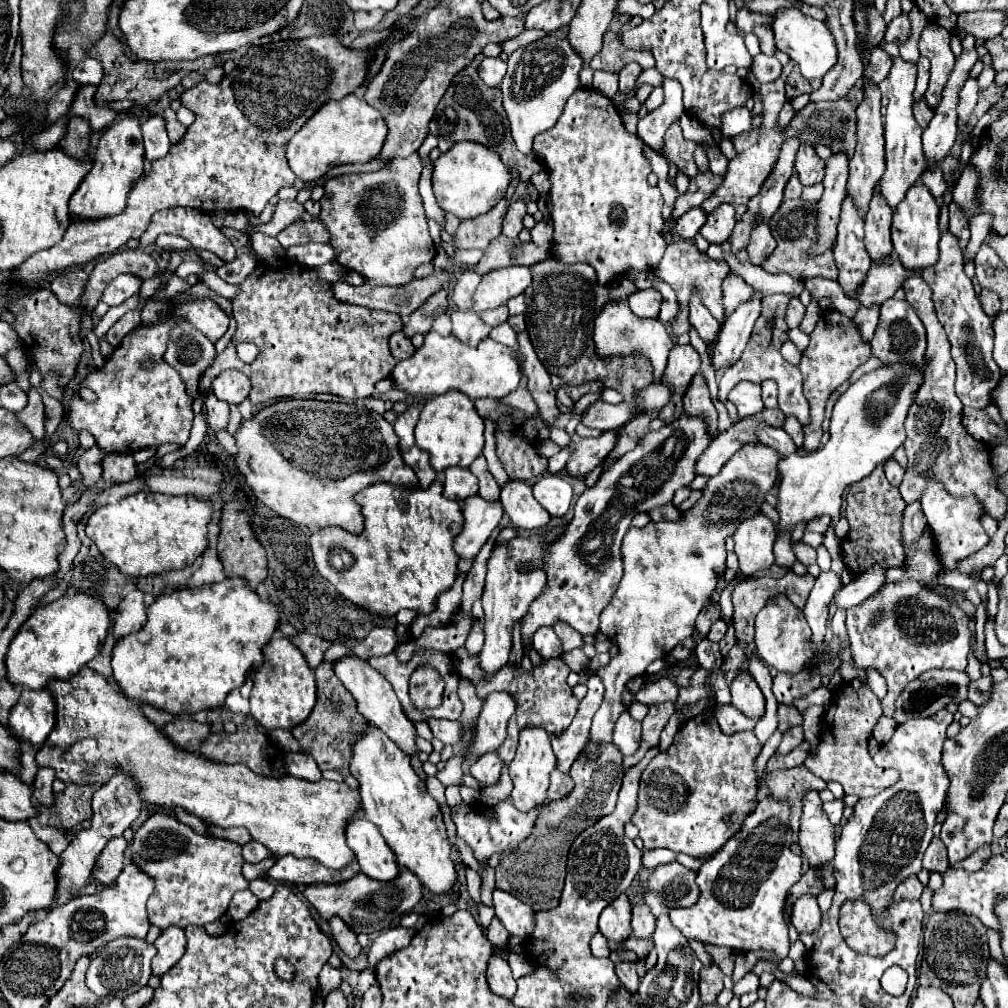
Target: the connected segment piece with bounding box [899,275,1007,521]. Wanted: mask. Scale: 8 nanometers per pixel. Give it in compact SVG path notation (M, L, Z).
M913 275L903 283L903 291L905 301L909 301L909 305L917 311L919 319L927 329L929 345L925 355L929 365L925 369L923 385L905 419L907 439L903 445L909 457L909 465L905 479L899 487L901 497L907 503L913 503L923 495L927 481L935 481L941 483L953 497L977 497L981 509L993 519L1001 521L1007 515L1007 495L997 485L999 477L993 473L989 461L991 447L987 453L987 443L973 439L963 427L963 403L955 393L955 365L949 355L949 341L935 315L929 287L919 275Z

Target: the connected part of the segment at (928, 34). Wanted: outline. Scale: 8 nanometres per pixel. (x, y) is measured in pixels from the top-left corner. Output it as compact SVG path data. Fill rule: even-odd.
M927 25L919 39L919 51L931 59L931 79L925 97L929 105L937 107L955 65L955 55L949 47L949 31L937 25Z

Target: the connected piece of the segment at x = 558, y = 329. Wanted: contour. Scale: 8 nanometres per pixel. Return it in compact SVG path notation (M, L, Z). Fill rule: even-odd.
M545 259L545 261L531 265L531 275L533 275L533 283L525 291L525 303L527 303L525 321L527 321L529 339L535 347L537 357L545 365L545 369L551 375L559 375L565 385L579 387L583 383L601 381L603 387L619 391L623 395L625 403L639 401L639 391L645 389L647 385L655 383L653 367L649 365L649 361L645 361L643 357L629 357L629 361L605 361L593 353L591 323L593 323L593 311L595 313L599 311L599 305L595 305L595 273L593 273L593 269L589 269L589 265L561 265L559 261ZM621 367L627 371L625 377L621 377L617 373Z

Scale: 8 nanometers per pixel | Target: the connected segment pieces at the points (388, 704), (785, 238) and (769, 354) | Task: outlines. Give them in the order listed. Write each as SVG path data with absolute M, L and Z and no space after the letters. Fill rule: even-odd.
M347 655L343 659L335 659L333 661L333 671L339 677L339 681L345 685L345 689L353 695L353 699L357 701L357 711L373 725L377 725L389 739L393 739L407 755L417 753L415 747L415 729L413 723L405 717L401 703L397 701L397 695L393 693L393 687L389 685L389 681L385 681L385 677L381 677L381 673L377 673L371 665L367 665L365 659Z
M783 201L781 209L771 217L773 235L777 239L775 251L763 261L763 269L769 273L787 273L797 281L805 281L811 277L825 277L837 281L837 265L833 261L833 247L821 255L809 257L809 249L817 243L817 201Z
M769 295L769 297L763 297L763 311L755 323L755 329L753 329L753 335L747 343L747 349L743 353L743 357L723 373L723 377L719 379L719 401L725 403L727 401L727 395L729 391L743 379L747 381L753 381L753 383L761 383L765 379L773 379L777 381L779 385L779 409L789 415L789 417L797 417L797 421L801 425L809 423L809 403L803 395L803 389L801 389L801 373L795 365L787 363L781 353L779 353L779 347L783 341L787 341L787 325L785 325L785 307L789 303L789 297L787 295Z

